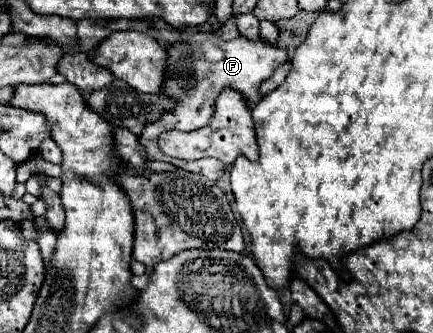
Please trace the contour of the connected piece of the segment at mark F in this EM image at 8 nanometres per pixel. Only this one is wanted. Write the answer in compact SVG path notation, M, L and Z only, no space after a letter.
M199 32L193 38L189 38L187 42L175 42L171 46L167 46L167 64L165 64L165 78L163 78L163 92L161 94L173 98L175 104L169 112L163 112L159 120L145 124L143 132L139 134L139 144L145 148L145 158L147 160L163 160L163 162L171 163L187 172L203 174L205 178L217 182L225 172L225 166L219 160L203 158L186 161L165 156L157 148L159 134L165 130L193 132L193 130L207 126L209 116L213 114L215 98L219 96L219 92L223 88L233 88L253 108L263 98L259 94L261 82L269 80L271 74L275 72L275 68L281 66L283 62L287 62L287 52L283 48L267 46L261 40L251 42L243 36L225 42L225 40L217 40L217 36L213 36L211 32L203 32L203 36Z

